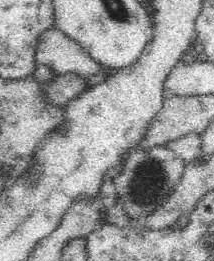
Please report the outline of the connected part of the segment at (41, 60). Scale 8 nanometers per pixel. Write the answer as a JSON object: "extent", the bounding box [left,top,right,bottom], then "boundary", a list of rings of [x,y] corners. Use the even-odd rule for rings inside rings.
{"extent":[36,29,101,80],"boundary":[[[53,29],[39,37],[36,46],[36,64],[49,67],[55,76],[74,74],[83,80],[89,80],[101,70],[75,40],[67,34]]]}

